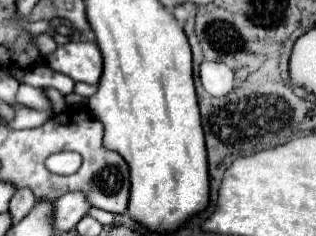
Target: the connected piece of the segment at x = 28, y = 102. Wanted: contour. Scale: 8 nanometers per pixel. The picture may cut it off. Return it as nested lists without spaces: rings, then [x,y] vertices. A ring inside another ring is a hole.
[[[20,84],[16,98],[18,98],[18,104],[24,104],[34,110],[50,110],[52,108],[52,104],[48,102],[48,98],[44,96],[44,92],[40,88],[32,88],[26,84]]]

